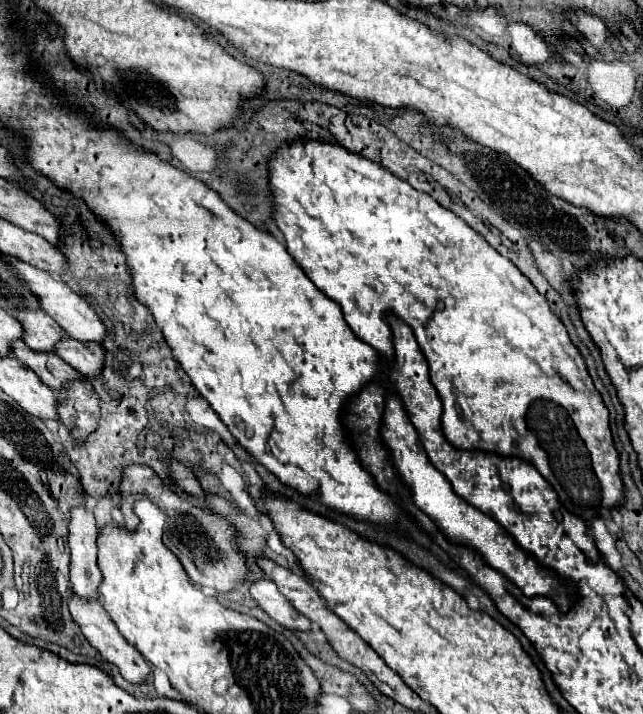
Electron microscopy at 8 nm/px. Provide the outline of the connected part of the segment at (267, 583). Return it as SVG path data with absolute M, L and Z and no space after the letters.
M261 578L257 582L251 584L249 588L253 600L259 604L259 608L273 618L275 622L279 622L281 626L289 628L289 630L311 630L309 620L305 620L287 600L285 596L279 594L277 586L269 580L269 578Z

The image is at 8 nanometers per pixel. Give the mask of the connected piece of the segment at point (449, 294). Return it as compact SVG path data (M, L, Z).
M293 140L285 146L277 148L267 162L269 170L269 186L271 186L271 204L273 204L273 216L277 228L283 232L287 242L287 252L293 256L293 260L303 268L307 278L331 300L335 300L341 310L345 312L345 322L351 326L351 330L367 344L371 344L381 356L387 360L393 358L393 342L391 342L391 328L387 324L387 314L393 312L403 322L407 322L413 328L413 334L427 358L431 382L435 390L439 392L439 398L443 402L443 434L445 438L463 450L483 450L483 452L495 452L499 456L517 456L523 458L541 472L541 476L555 488L561 502L567 510L573 514L579 514L583 520L593 522L599 516L609 514L611 506L617 506L623 500L623 482L619 476L619 454L613 446L613 436L609 428L609 416L607 408L603 406L603 400L599 392L593 386L593 380L585 368L585 360L579 354L579 350L571 344L569 334L561 320L549 310L547 300L529 284L521 272L513 266L511 260L501 256L493 246L485 242L481 234L477 234L473 228L469 228L459 216L453 216L451 210L439 206L431 196L417 192L413 186L409 186L405 180L393 176L389 170L381 168L379 164L357 156L349 152L343 146L317 142L317 140Z

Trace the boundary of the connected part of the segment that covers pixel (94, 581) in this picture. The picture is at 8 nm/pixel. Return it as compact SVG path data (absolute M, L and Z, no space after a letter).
M91 506L71 508L69 520L69 548L71 564L69 576L73 592L85 598L99 598L97 586L101 572L97 568L97 526Z

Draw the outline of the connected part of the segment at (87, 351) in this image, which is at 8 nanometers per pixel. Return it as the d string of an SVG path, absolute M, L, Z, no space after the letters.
M63 336L55 344L55 352L83 376L93 378L97 372L101 372L105 350L95 342L81 342L71 336Z

